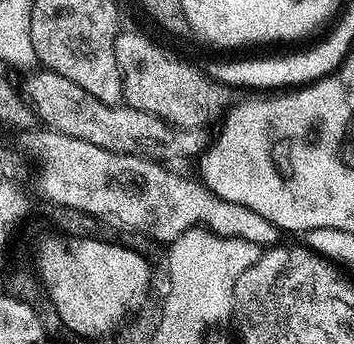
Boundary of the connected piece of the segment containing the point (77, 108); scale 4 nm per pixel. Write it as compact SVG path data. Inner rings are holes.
M35 71L28 77L31 78L27 81L25 95L30 108L34 116L40 117L52 133L69 135L73 139L85 139L85 143L97 143L97 147L105 147L105 151L150 157L160 163L170 162L171 145L179 157L198 158L208 148L209 137L207 141L202 128L173 131L172 126L157 115L142 113L126 103L106 105L101 99L89 95L85 87L77 87L73 79L65 79L65 75Z

